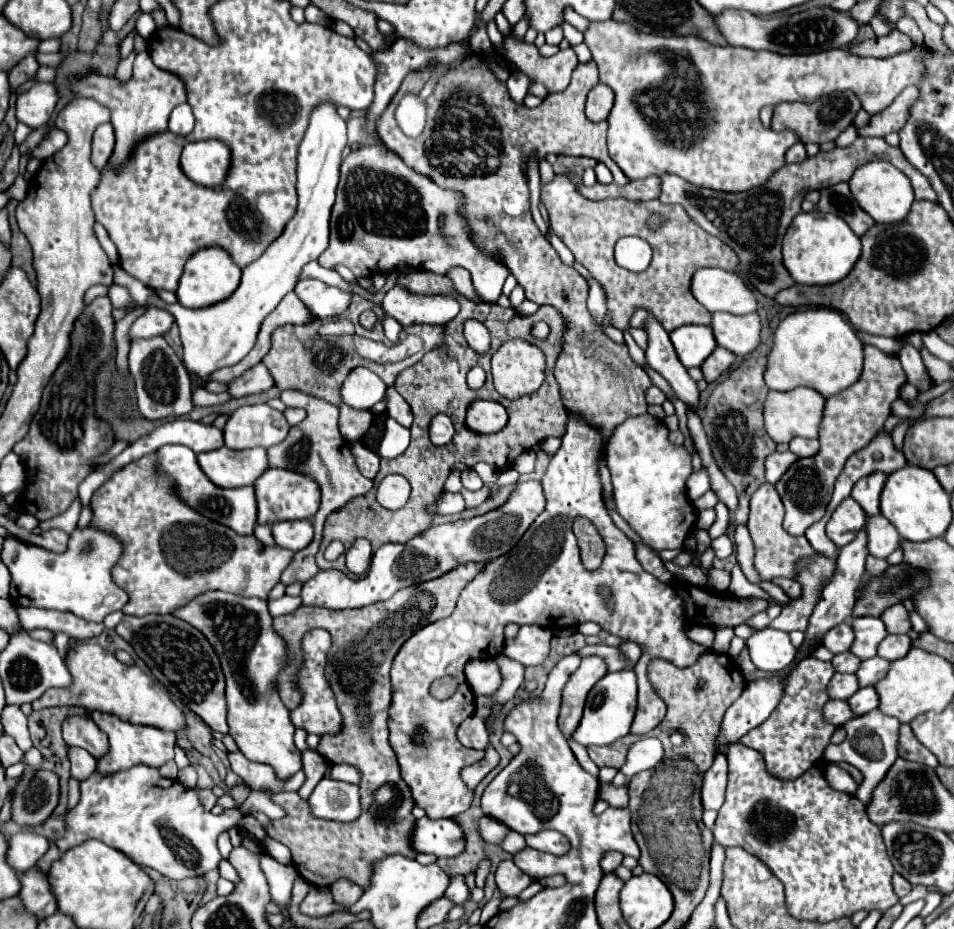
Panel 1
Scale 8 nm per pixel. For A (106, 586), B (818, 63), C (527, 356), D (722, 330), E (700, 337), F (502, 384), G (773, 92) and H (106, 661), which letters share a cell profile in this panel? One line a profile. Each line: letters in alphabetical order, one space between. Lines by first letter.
A
B G
C F
D
E
H

